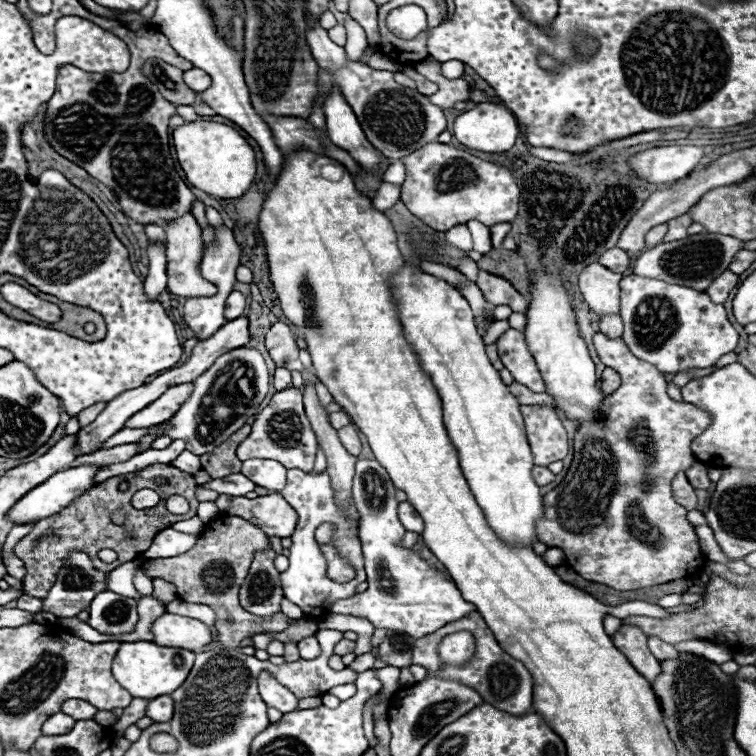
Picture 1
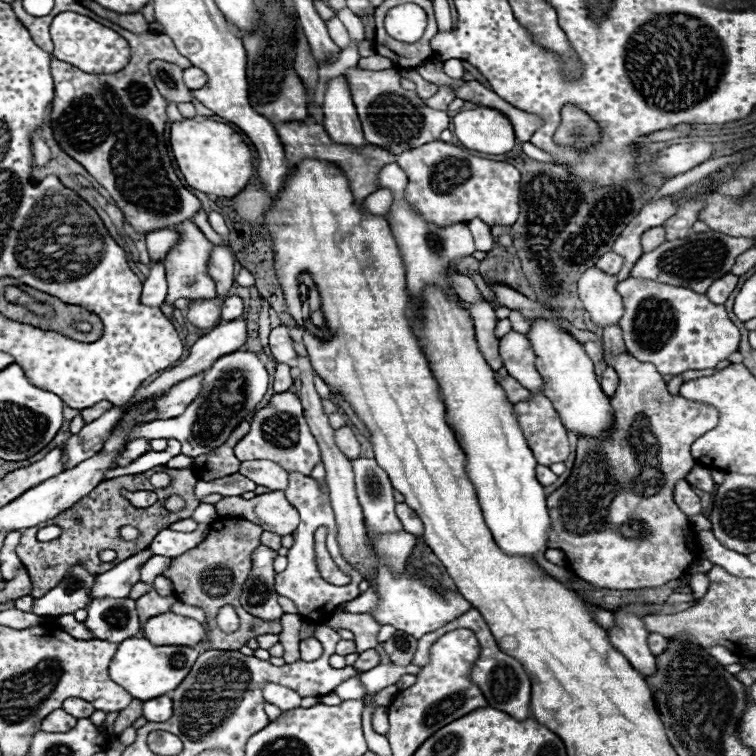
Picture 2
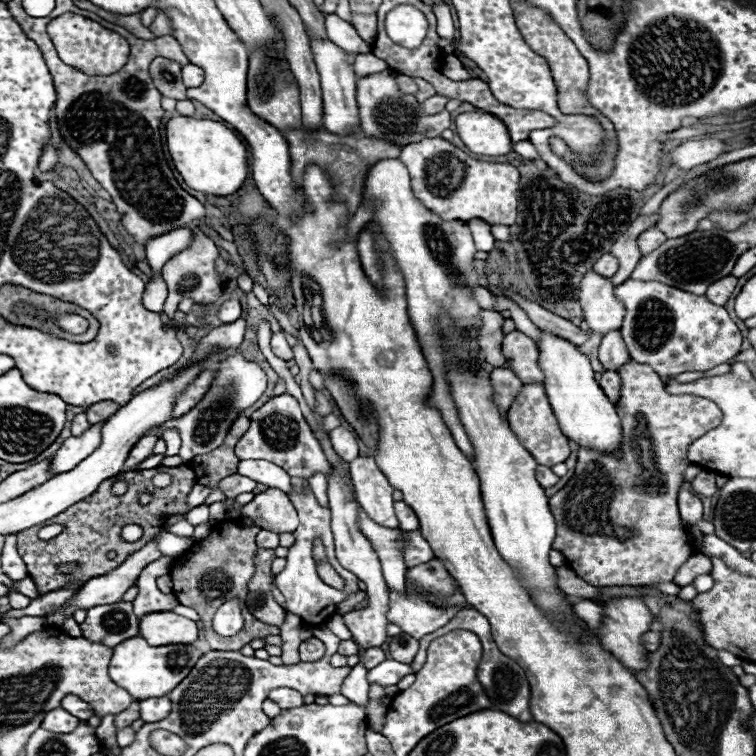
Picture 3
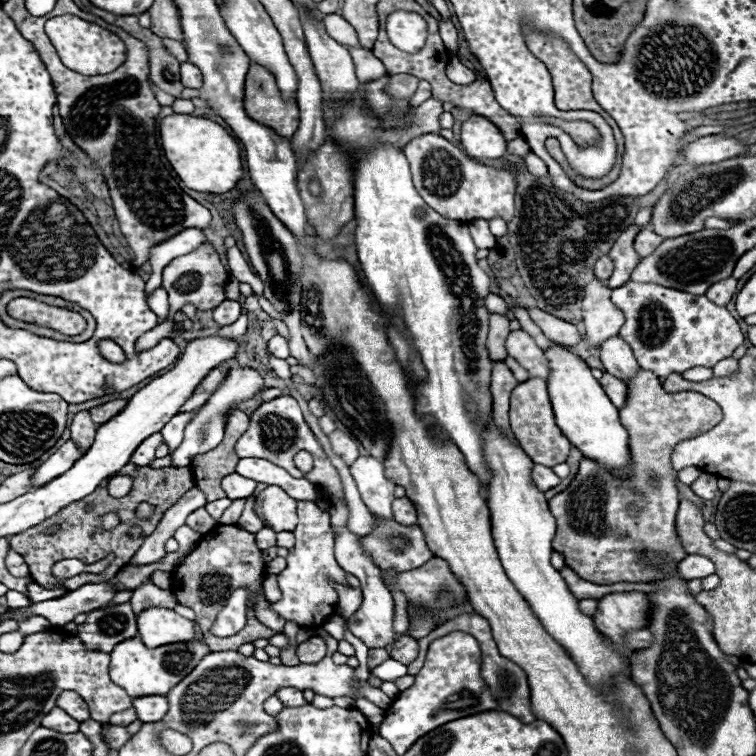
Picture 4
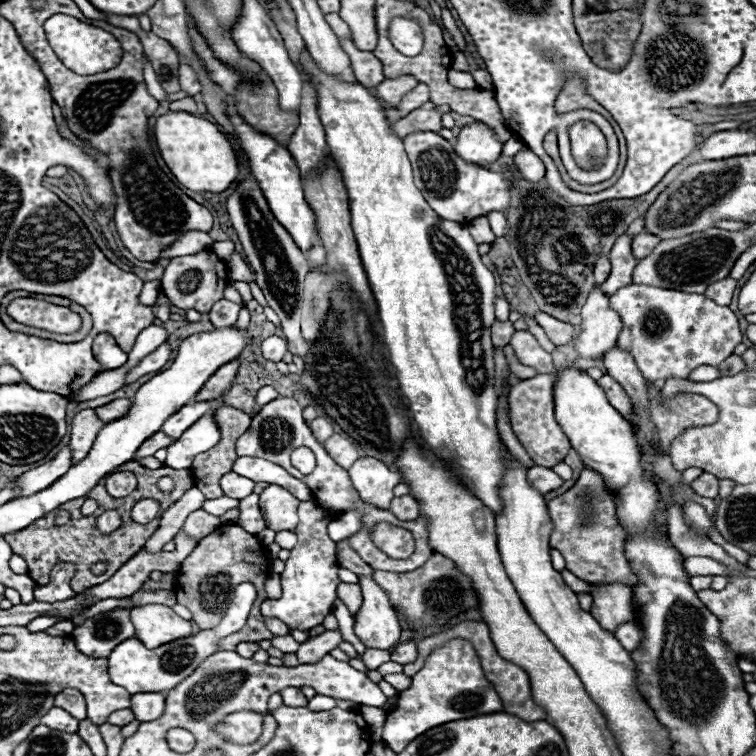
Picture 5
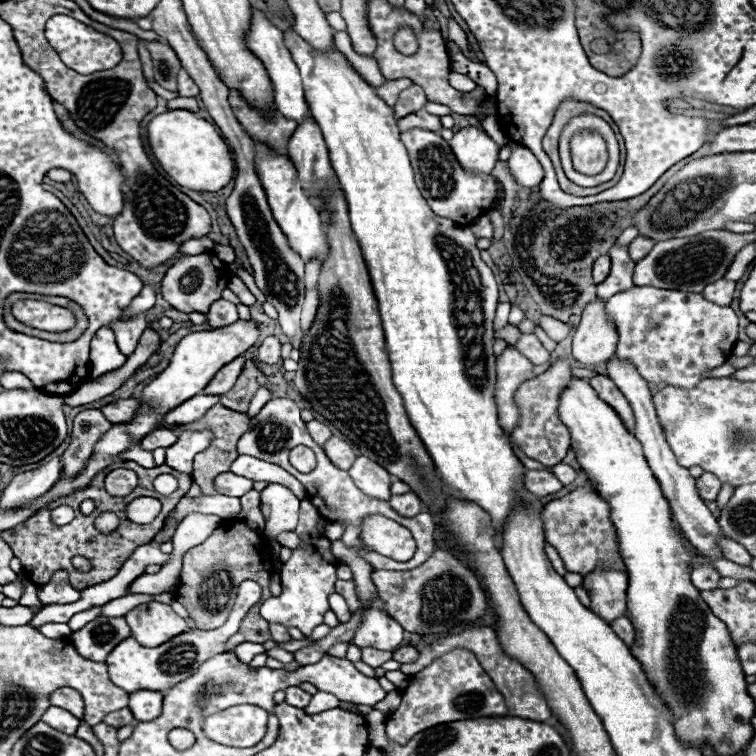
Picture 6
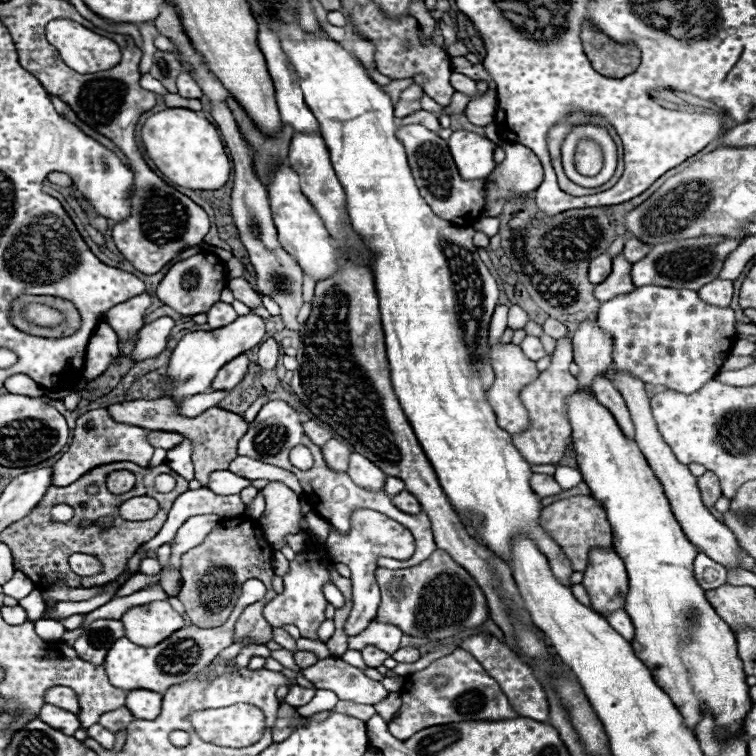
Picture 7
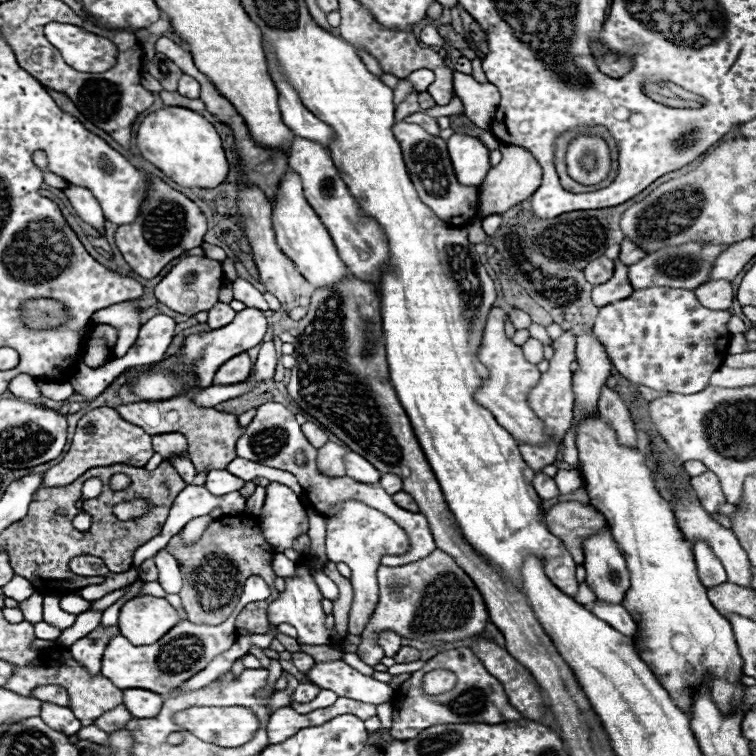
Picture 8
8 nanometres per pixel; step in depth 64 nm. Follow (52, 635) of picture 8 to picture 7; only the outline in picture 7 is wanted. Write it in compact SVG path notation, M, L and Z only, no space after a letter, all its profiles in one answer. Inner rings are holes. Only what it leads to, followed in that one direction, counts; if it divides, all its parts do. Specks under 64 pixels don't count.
M38 620L36 622L36 632L42 640L48 640L48 642L58 642L62 640L62 636L68 632L60 622L56 620Z

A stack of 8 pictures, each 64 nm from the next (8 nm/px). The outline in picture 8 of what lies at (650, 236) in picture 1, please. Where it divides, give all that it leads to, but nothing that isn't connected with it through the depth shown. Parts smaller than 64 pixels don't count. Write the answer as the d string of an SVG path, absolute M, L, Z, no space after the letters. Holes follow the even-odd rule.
M624 240L622 244L620 244L620 260L624 262L624 264L636 264L636 260L642 260L646 256L646 252L642 250L642 248L636 248L636 244L632 244L632 240Z

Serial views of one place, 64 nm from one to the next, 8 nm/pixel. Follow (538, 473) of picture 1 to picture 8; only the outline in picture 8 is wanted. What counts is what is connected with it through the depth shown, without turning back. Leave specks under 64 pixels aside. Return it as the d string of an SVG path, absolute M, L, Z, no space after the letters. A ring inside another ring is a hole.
M536 474L534 480L532 480L532 486L536 488L536 492L538 492L538 496L540 496L542 500L548 500L548 498L554 498L554 496L560 494L554 478L550 478L550 476L546 476L546 474Z

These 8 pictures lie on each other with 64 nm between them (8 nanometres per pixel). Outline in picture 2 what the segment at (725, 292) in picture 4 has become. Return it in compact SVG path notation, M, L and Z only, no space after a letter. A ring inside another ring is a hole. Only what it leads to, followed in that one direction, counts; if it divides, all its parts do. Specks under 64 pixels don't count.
M726 274L722 278L718 278L706 292L706 296L716 302L716 304L724 304L728 300L728 296L732 294L732 290L736 288L738 284L738 276L732 276L732 274Z

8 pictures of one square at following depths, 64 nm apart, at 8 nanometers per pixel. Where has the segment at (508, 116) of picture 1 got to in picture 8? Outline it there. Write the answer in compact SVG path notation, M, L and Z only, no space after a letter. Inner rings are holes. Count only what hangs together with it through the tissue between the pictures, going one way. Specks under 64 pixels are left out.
M452 134L448 140L448 150L460 184L480 186L492 168L490 150L480 142L480 138L468 134Z

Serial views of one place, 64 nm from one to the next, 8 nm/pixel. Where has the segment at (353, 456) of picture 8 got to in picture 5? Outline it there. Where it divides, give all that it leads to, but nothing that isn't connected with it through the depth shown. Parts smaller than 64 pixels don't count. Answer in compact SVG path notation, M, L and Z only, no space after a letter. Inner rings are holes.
M368 456L358 458L352 468L348 468L348 474L362 500L388 510L388 504L394 498L394 486L400 482L400 474L392 472L384 462Z

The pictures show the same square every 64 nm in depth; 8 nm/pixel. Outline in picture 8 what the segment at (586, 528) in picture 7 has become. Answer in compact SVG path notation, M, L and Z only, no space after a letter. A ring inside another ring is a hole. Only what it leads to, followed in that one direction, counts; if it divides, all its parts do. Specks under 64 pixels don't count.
M558 502L546 510L548 530L564 542L574 562L584 564L582 542L606 526L606 518L592 506L582 502Z

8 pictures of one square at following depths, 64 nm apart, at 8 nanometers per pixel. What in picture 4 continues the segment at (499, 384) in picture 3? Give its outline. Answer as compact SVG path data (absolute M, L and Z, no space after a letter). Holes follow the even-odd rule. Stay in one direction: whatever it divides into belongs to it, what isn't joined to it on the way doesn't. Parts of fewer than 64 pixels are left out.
M496 362L496 364L494 364L494 370L492 370L492 384L490 384L490 388L492 388L492 416L494 416L494 422L498 424L498 428L500 428L510 440L514 440L514 438L512 438L510 428L508 428L508 402L510 402L510 392L516 388L516 384L518 384L518 380L514 378L512 370L510 370L504 362Z

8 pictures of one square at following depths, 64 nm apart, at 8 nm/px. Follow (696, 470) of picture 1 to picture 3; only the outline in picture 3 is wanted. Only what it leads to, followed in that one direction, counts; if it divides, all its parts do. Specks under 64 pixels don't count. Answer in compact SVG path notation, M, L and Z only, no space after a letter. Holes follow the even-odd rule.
M700 470L698 476L690 482L692 488L702 494L702 496L714 496L716 492L716 480L714 480L714 472L708 472L708 470Z

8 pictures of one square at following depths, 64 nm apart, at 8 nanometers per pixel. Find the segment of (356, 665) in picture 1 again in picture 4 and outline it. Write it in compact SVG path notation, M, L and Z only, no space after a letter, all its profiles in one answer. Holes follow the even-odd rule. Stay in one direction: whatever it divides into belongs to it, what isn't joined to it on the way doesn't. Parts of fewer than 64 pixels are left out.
M373 648L368 651L368 668L376 668L378 664L382 664L390 658L388 651L385 648Z

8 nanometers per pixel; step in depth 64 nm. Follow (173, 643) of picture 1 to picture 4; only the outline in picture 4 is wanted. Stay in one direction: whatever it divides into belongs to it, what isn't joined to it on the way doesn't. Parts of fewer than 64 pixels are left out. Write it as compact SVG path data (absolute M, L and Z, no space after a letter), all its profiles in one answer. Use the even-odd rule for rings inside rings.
M148 608L138 614L138 634L148 648L194 640L194 622L168 608Z

